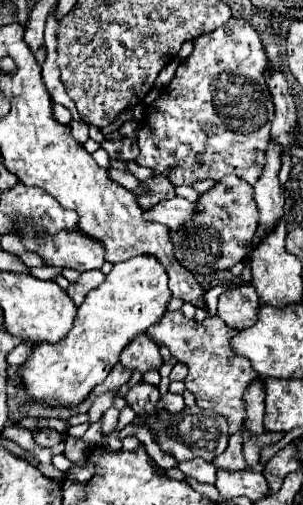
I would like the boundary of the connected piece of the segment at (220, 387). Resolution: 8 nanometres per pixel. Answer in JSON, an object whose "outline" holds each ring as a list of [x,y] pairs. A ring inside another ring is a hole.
{"outline":[[[179,311],[165,313],[153,329],[147,333],[155,343],[163,343],[169,347],[171,355],[175,355],[181,363],[189,367],[187,377],[183,379],[185,391],[191,391],[195,395],[197,407],[201,409],[213,409],[215,413],[223,415],[229,423],[229,429],[241,429],[245,407],[243,407],[243,393],[247,385],[257,379],[257,373],[253,373],[253,367],[249,363],[233,363],[235,353],[229,345],[231,337],[237,335],[237,329],[227,327],[219,317],[205,319],[203,323],[195,323],[187,317],[183,317]]]}

